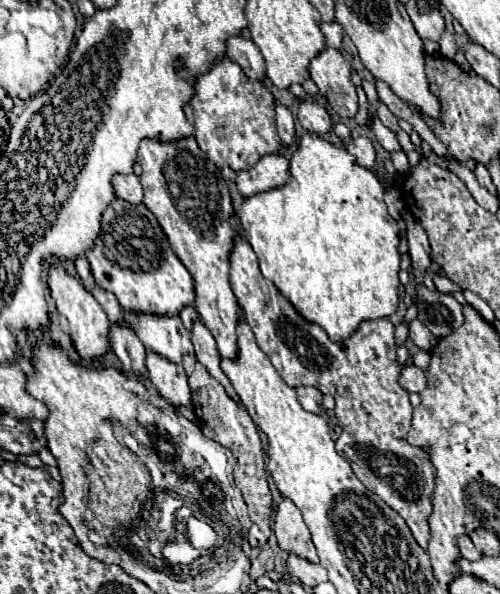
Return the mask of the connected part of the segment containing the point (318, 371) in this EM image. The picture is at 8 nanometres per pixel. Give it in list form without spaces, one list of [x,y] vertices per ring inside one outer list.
[[[236,238],[230,266],[230,284],[242,308],[242,318],[252,328],[258,346],[272,360],[280,378],[292,388],[314,386],[334,396],[334,412],[343,430],[335,441],[337,452],[343,457],[350,456],[358,454],[362,446],[370,450],[370,458],[376,454],[374,460],[350,460],[348,457],[346,460],[352,464],[360,482],[406,520],[416,542],[426,550],[436,470],[424,448],[406,442],[412,424],[412,404],[408,400],[410,394],[398,384],[402,366],[396,360],[394,324],[388,318],[366,320],[350,338],[332,342],[320,326],[304,320],[272,284],[264,282],[258,258],[246,240]]]

